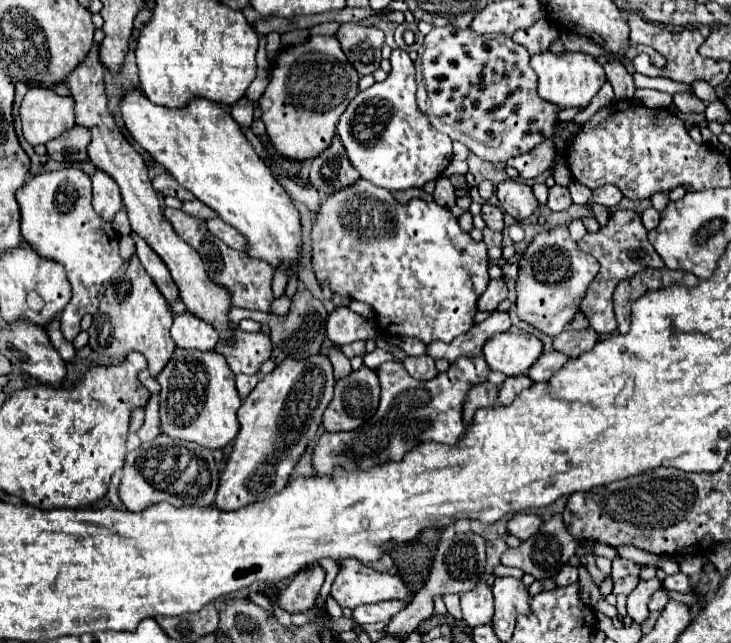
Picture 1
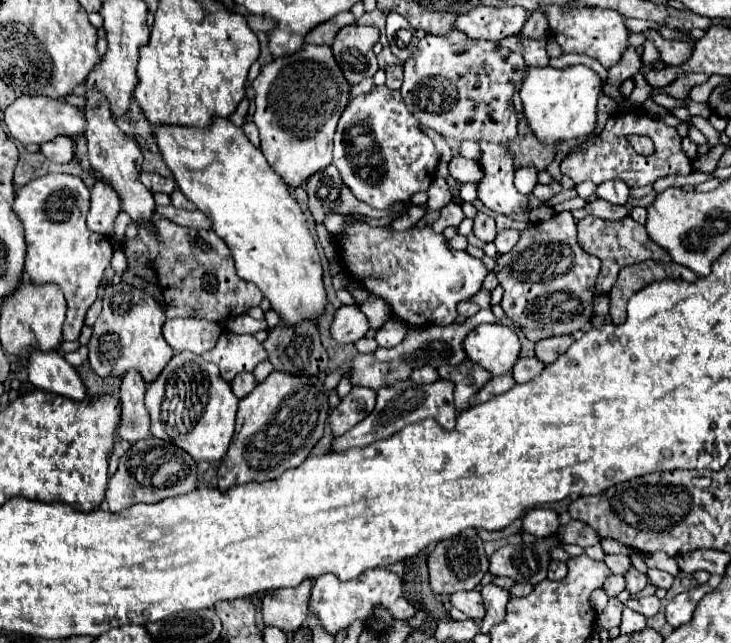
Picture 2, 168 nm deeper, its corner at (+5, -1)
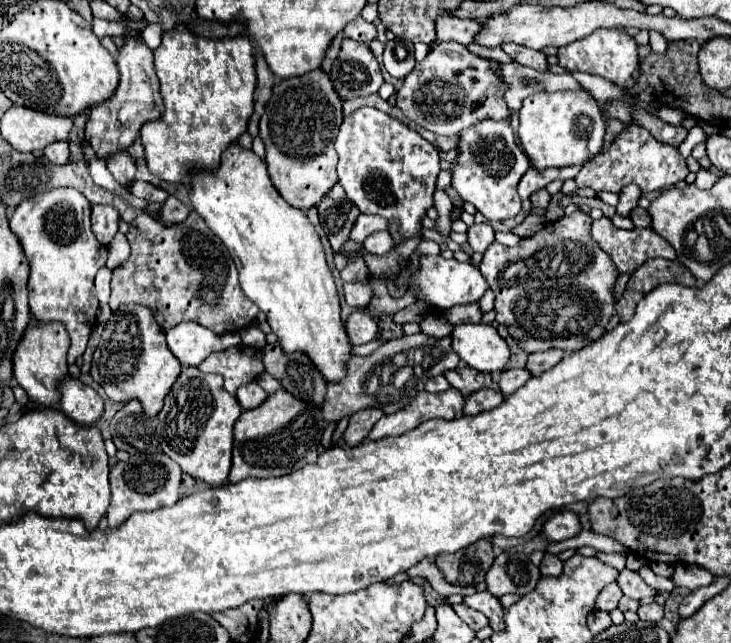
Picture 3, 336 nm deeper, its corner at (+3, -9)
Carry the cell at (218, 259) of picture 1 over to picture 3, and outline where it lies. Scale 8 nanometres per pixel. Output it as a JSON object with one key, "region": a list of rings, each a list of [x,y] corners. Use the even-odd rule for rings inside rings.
{"region":[[[140,213],[132,223],[130,223],[130,231],[126,233],[132,253],[130,257],[118,265],[114,269],[112,275],[112,295],[110,295],[110,309],[118,311],[118,307],[122,303],[138,303],[144,305],[152,311],[156,323],[168,331],[172,327],[176,327],[182,321],[196,321],[208,329],[212,329],[216,335],[228,333],[228,331],[238,331],[244,329],[248,325],[254,323],[256,315],[258,315],[258,307],[254,303],[250,303],[250,299],[246,299],[246,295],[242,295],[242,289],[238,285],[238,271],[236,265],[228,253],[228,249],[224,247],[224,243],[208,233],[208,227],[202,227],[192,221],[184,221],[178,225],[162,225],[158,223],[154,217]]]}

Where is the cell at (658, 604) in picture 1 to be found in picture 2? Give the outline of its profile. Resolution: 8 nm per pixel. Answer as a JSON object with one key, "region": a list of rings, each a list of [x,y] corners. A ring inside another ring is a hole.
{"region":[[[650,595],[650,597],[632,597],[630,601],[626,601],[626,607],[642,613],[644,617],[654,617],[660,609],[660,601],[656,595]]]}

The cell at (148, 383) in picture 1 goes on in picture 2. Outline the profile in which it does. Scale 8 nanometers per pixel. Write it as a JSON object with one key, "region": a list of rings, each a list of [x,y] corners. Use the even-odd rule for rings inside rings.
{"region":[[[130,370],[122,377],[120,399],[122,399],[122,421],[118,435],[126,441],[138,441],[150,435],[150,419],[144,407],[144,391],[147,384],[138,371]]]}

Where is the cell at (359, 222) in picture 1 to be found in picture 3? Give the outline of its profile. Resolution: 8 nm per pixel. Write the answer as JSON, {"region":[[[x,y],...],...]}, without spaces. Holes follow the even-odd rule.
{"region":[[[422,255],[420,269],[412,277],[410,285],[420,289],[418,299],[424,299],[430,307],[436,307],[440,311],[450,309],[454,305],[462,305],[462,303],[478,303],[488,289],[486,279],[474,265],[460,263],[456,259],[442,259],[440,255]]]}

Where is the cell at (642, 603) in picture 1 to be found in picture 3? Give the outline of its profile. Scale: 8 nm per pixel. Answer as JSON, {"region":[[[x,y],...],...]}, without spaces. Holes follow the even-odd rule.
{"region":[[[622,569],[616,583],[620,585],[622,593],[626,597],[632,597],[632,599],[644,599],[644,597],[656,595],[656,591],[652,587],[648,587],[636,571],[630,571],[630,569]]]}

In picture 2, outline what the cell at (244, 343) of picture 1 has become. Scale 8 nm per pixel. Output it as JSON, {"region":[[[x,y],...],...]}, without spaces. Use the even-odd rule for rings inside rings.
{"region":[[[224,331],[218,337],[216,347],[206,351],[202,357],[210,363],[216,363],[220,367],[220,375],[226,381],[232,381],[238,373],[252,371],[258,363],[266,361],[266,351],[254,335],[236,335]]]}

